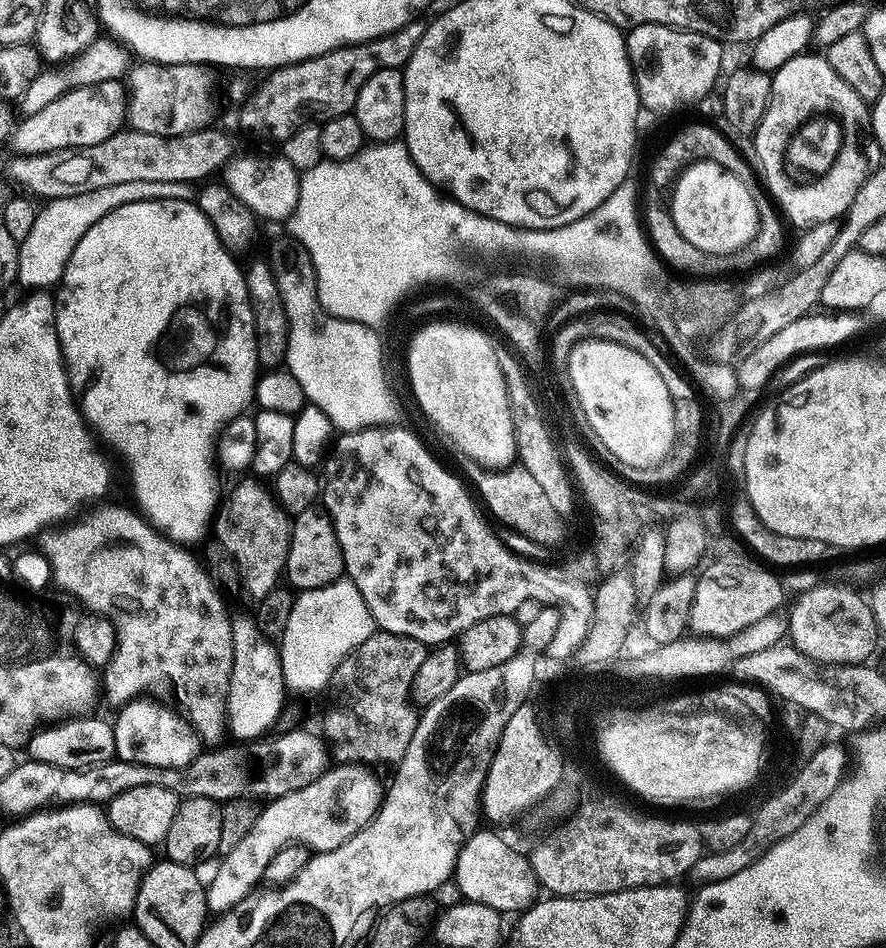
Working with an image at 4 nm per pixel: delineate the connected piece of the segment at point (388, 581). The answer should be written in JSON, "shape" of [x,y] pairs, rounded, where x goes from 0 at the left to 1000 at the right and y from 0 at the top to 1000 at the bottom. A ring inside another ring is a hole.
{"shape":[[[451,450],[410,451],[403,456],[391,456],[378,461],[377,472],[372,477],[375,495],[370,498],[370,507],[367,505],[363,511],[363,532],[366,527],[363,536],[371,547],[375,549],[376,559],[379,560],[379,568],[388,590],[388,601],[392,611],[397,612],[400,618],[404,618],[404,622],[418,643],[423,661],[431,667],[467,673],[472,677],[484,681],[495,681],[523,672],[524,667],[530,665],[530,660],[535,660],[549,652],[554,650],[577,650],[586,647],[586,641],[590,637],[595,638],[602,629],[605,629],[605,624],[614,624],[614,620],[619,620],[619,616],[623,616],[623,612],[628,612],[628,608],[623,608],[623,603],[609,603],[609,593],[598,593],[590,591],[587,586],[581,586],[551,558],[550,551],[542,545],[543,537],[540,535],[538,528],[536,526],[533,528],[528,524],[527,517],[524,516],[525,507],[518,501],[515,503],[512,499],[505,498],[483,478],[482,470],[463,453]]]}

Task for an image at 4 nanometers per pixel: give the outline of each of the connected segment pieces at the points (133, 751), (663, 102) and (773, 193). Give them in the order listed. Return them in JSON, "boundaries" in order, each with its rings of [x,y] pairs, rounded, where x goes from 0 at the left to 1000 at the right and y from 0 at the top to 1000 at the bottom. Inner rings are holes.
{"boundaries":[[[[165,736],[149,739],[134,748],[132,759],[126,764],[126,773],[131,784],[131,797],[144,805],[163,805],[165,808],[210,809],[218,805],[228,793],[228,782],[217,769],[216,764],[200,750],[192,751],[187,747],[175,747]]],[[[722,25],[712,31],[707,38],[709,63],[713,66],[723,111],[747,120],[788,109],[807,91],[808,83],[809,89],[814,83],[818,47],[812,44],[804,36],[754,30],[751,25]]],[[[904,57],[870,77],[871,98],[865,120],[851,141],[857,185],[865,201],[884,231],[898,243],[915,241],[933,232],[947,233],[956,223],[953,209],[921,209],[921,192],[932,192],[946,173],[948,160],[962,152],[966,165],[976,165],[976,151],[982,148],[982,114],[946,78],[929,58]],[[919,160],[919,209],[916,194],[898,194],[889,181],[880,179],[916,179]]]]}

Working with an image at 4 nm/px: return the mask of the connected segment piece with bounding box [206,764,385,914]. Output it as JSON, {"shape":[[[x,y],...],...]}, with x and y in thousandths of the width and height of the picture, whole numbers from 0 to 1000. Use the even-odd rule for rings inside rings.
{"shape":[[[410,807],[375,808],[357,822],[350,823],[348,829],[299,847],[287,871],[282,871],[282,880],[278,880],[278,884],[273,884],[264,897],[252,900],[249,907],[253,908],[245,914],[239,929],[234,929],[236,963],[257,963],[269,951],[286,944],[284,936],[297,929],[305,905],[309,905],[309,901],[319,895],[337,892],[353,900],[371,899],[400,884],[404,876],[422,864],[433,842],[431,827],[429,831],[423,819],[416,814]]]}

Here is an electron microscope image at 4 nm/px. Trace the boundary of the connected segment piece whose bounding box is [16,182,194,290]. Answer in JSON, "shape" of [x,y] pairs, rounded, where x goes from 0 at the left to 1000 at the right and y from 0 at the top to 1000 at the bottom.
{"shape":[[[138,192],[133,196],[120,196],[115,200],[98,203],[91,207],[80,207],[69,211],[53,212],[42,223],[38,243],[34,243],[36,253],[27,253],[36,257],[36,270],[32,270],[32,262],[21,262],[21,283],[18,287],[18,295],[32,306],[54,306],[59,300],[67,301],[72,292],[72,281],[77,277],[84,259],[124,222],[133,217],[142,217],[147,213],[160,213],[161,211],[217,211],[219,198],[216,193],[205,192]]]}

